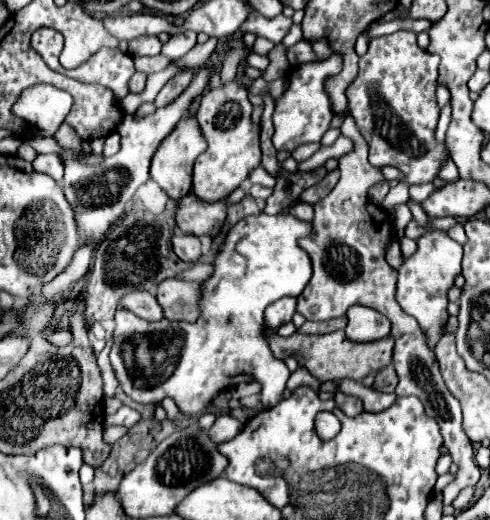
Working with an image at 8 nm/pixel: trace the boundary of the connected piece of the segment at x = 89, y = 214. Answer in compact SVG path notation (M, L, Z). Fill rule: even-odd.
M208 65L200 67L198 73L194 75L190 87L180 97L176 97L172 103L168 103L164 109L158 109L150 117L136 121L132 115L124 115L122 123L116 127L116 131L122 135L122 141L120 141L122 147L116 155L106 157L104 163L100 163L100 165L86 165L74 153L62 151L56 145L54 137L28 139L28 143L38 153L60 155L60 159L64 163L64 195L76 213L76 225L78 225L78 233L82 239L98 239L124 213L126 201L130 201L132 195L136 193L136 189L150 179L150 161L152 161L156 149L160 147L160 141L164 141L164 137L168 137L168 133L172 133L172 129L178 125L178 121L182 117L186 117L190 105L198 97L202 97L204 89L210 85L212 75L214 75L214 71Z

